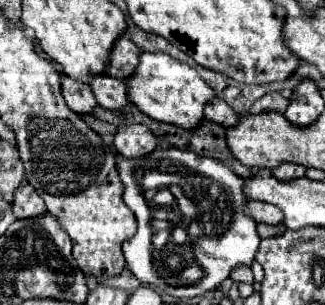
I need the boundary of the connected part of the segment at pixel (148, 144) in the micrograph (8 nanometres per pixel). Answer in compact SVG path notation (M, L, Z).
M122 125L114 135L114 149L124 157L142 157L156 149L156 137L142 125Z

